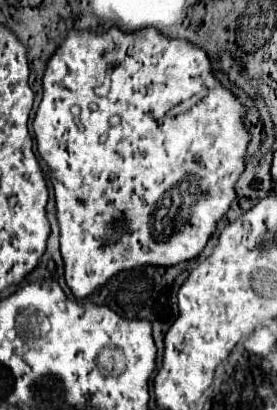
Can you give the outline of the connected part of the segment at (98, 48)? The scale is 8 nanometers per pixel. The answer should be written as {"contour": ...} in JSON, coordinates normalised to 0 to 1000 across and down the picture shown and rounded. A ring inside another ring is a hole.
{"contour":[[[401,63],[379,78],[343,73],[242,73],[227,107],[191,127],[162,156],[155,176],[155,244],[134,263],[119,312],[134,337],[134,366],[148,385],[184,410],[184,444],[206,488],[206,537],[220,546],[220,624],[235,639],[235,688],[271,727],[314,727],[321,717],[372,702],[408,673],[451,654],[502,649],[639,649],[711,629],[747,590],[762,585],[783,541],[819,522],[848,473],[848,449],[884,420],[884,376],[906,346],[906,322],[884,307],[884,259],[863,239],[819,220],[783,185],[769,180],[769,156],[747,127],[668,93],[603,93],[560,68],[516,68],[487,78],[437,78],[422,63]],[[733,234],[711,254],[668,254],[682,239]]]}

